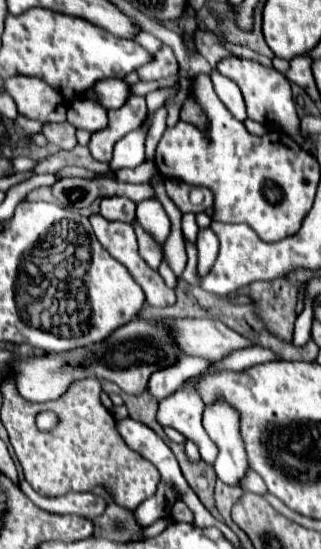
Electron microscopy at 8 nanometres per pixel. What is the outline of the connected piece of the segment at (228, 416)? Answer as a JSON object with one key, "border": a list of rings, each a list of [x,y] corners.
{"border":[[[215,402],[215,404],[205,408],[203,426],[205,426],[205,432],[209,434],[209,438],[219,448],[219,454],[217,454],[217,460],[215,460],[217,478],[227,486],[241,486],[241,480],[245,478],[249,464],[247,464],[245,448],[243,448],[243,442],[241,442],[241,436],[239,436],[239,414],[237,414],[237,410],[233,410],[233,406],[227,406],[225,402]]]}

